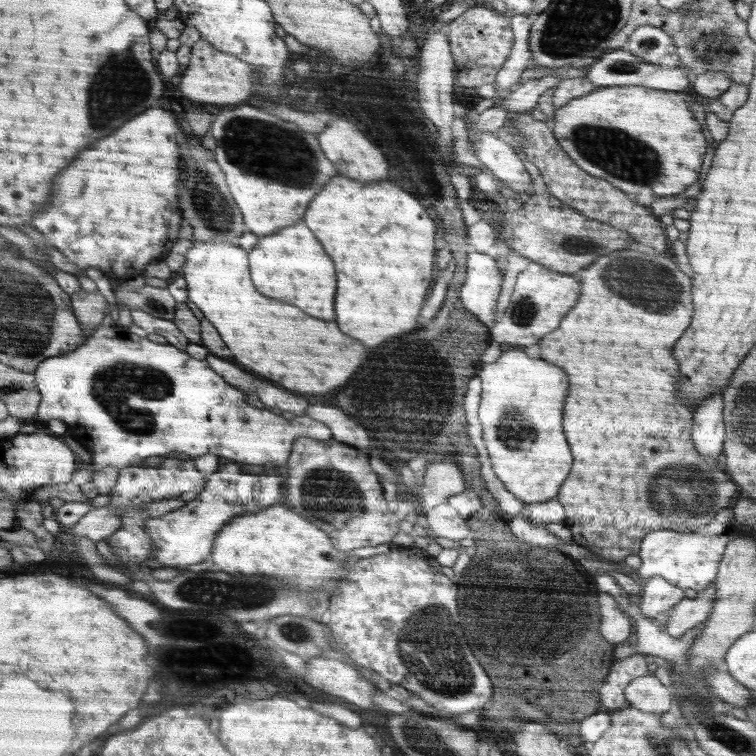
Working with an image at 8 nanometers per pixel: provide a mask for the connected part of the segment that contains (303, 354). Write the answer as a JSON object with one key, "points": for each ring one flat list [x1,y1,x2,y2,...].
{"points":[[193,239,192,248,185,254,181,275,188,285,188,300,201,310,204,318,216,328,226,346,232,351,232,360,252,368,254,372,274,380,286,390,298,392,302,396,326,394,338,390,346,384,348,376,366,360,366,348,362,342,342,334,334,322,324,322,304,314,292,304,266,298,254,290,248,272,249,252,236,246,237,242,222,239]]}

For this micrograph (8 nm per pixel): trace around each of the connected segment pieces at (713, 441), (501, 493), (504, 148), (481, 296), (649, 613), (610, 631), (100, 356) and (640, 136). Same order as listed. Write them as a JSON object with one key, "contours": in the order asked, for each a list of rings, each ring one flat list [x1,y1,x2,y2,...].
{"contours":[[[710,396,710,398,712,402,708,402,708,406,702,404,700,410,696,412,692,439,700,456,718,460,722,457,724,439,727,436,727,428,723,422,724,400,722,396]],[[473,438,472,441,476,442,476,446,480,448,479,460,482,464,481,474,486,481,487,489,494,499,496,499,499,508,512,517,518,514,524,514,527,504,521,498,519,499,511,492,508,492,504,484,499,480,496,474,494,474,492,462,490,462,490,458,488,458,488,450,486,450,486,446,484,446,484,441,481,438,480,442,478,442,478,438]],[[492,134,474,138,472,148,478,162,492,171,497,181,517,193,534,195,533,178,517,156,517,150]],[[469,251,465,282,460,291,462,304,488,328,496,323,502,277,490,254]],[[660,575,650,577,645,586,638,607,646,617,660,619,662,614,666,613,685,597,684,590,672,585,672,583,668,583]],[[600,593,600,606,603,607,603,626,600,628,603,638,612,645,630,642,632,626,629,616,618,608,618,602,612,595]],[[114,325,113,327,100,326,96,332,89,337,86,344,80,346,78,350,66,356,58,356,47,361,44,361,39,369,35,372,37,376,38,388,43,396,43,401,40,407,40,412,37,420,45,421,47,423,50,420,63,421,67,426,69,433,72,433,81,441,81,443,92,453,92,460,96,472,112,466,114,468,123,469,128,466,141,464,149,456,170,456,172,452,180,452,180,454,186,454,189,459,198,458,198,456,204,456,204,454,214,454,219,458,226,458,226,460,234,461,243,464,244,466,254,466,254,468,260,468,265,464,275,464,276,468,283,470,284,462,288,460,288,454,290,454,290,448,295,444,296,440,300,437,308,437,313,439,320,439,321,441,333,438,330,428,323,423,316,422,308,416,298,416,294,420,284,420,284,417,278,418,276,414,272,414,270,410,262,410,262,408,256,408,256,406,250,406,246,402,246,394,242,392,242,389,234,386,230,386,230,383,226,382,220,373,216,373,216,370,212,369,212,366,208,365,205,360,196,360,190,356,186,351,176,350,175,346,170,343,160,344,148,340,146,337,139,337,128,331,127,327,119,327]],[[644,86,600,87,590,91,590,94,570,99,557,108,549,123,559,146,584,171,612,182,612,186,619,187,636,203,650,206,658,196,680,194,700,174,706,140,702,136,700,122,690,112,690,102,692,98,688,96,688,91,658,90]]]}

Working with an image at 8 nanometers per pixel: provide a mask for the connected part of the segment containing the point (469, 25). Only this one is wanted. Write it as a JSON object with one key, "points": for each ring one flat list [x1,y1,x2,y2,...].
{"points":[[475,6,446,25,447,37,456,68,456,84,473,92,482,84,492,84,500,67,508,60,514,44,511,17,498,11]]}

